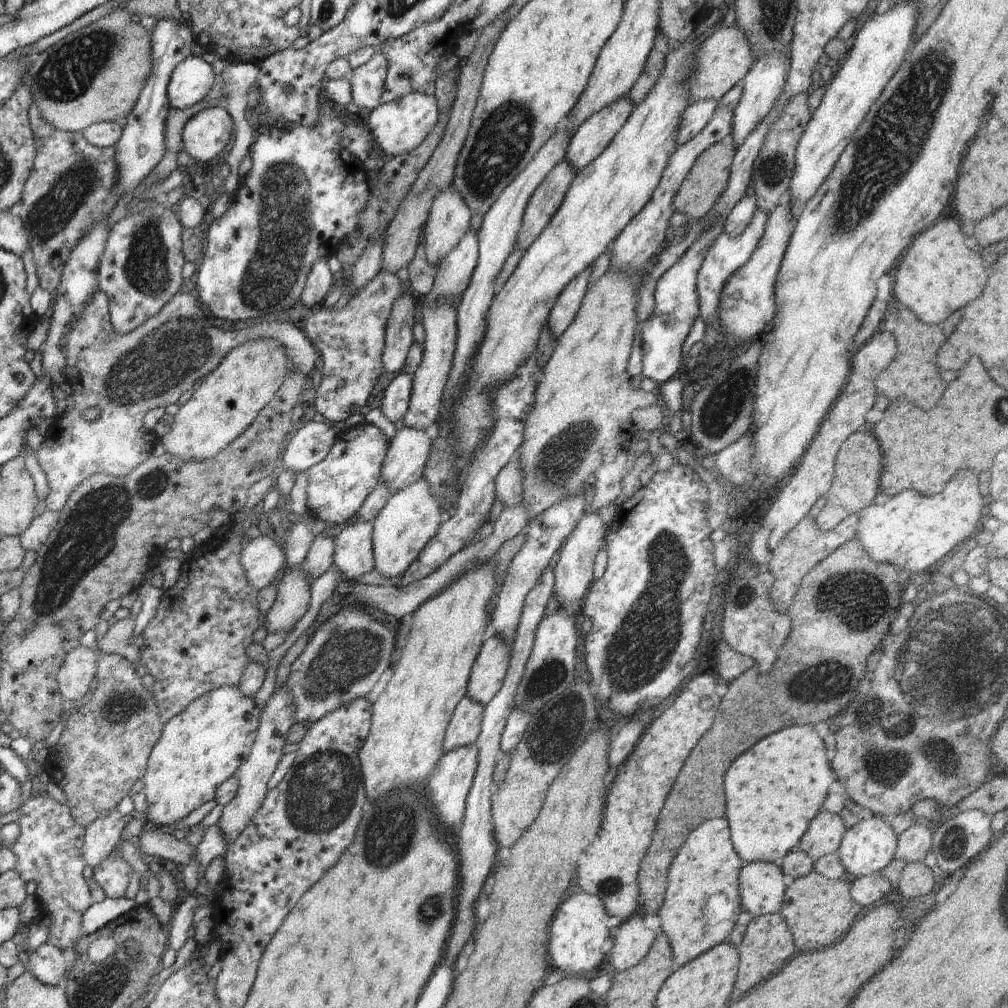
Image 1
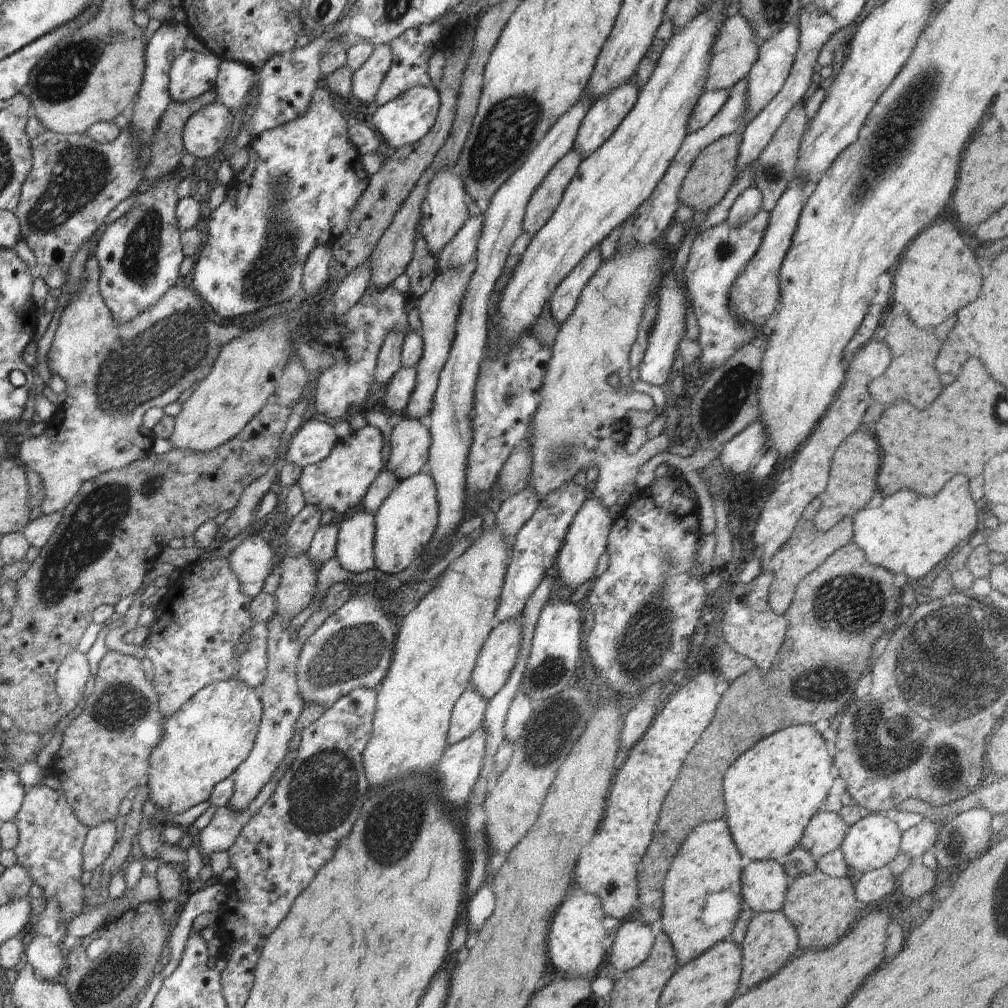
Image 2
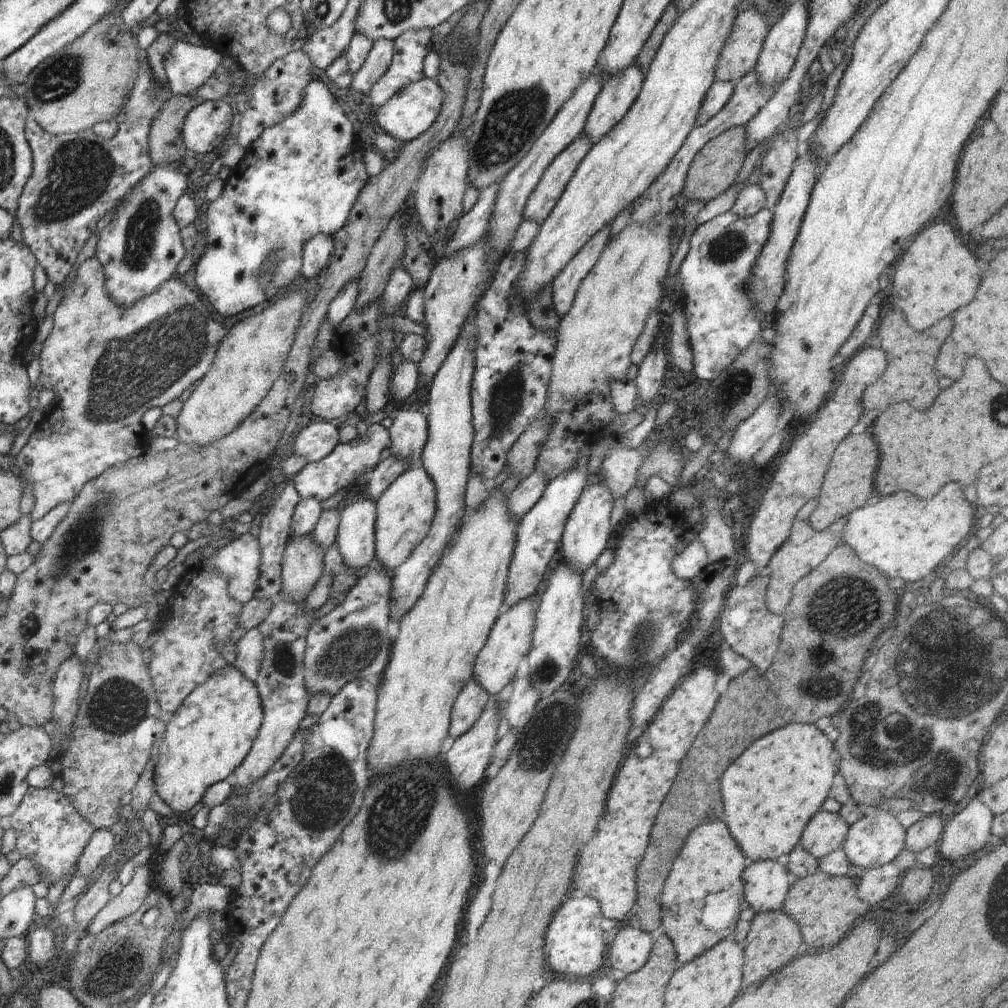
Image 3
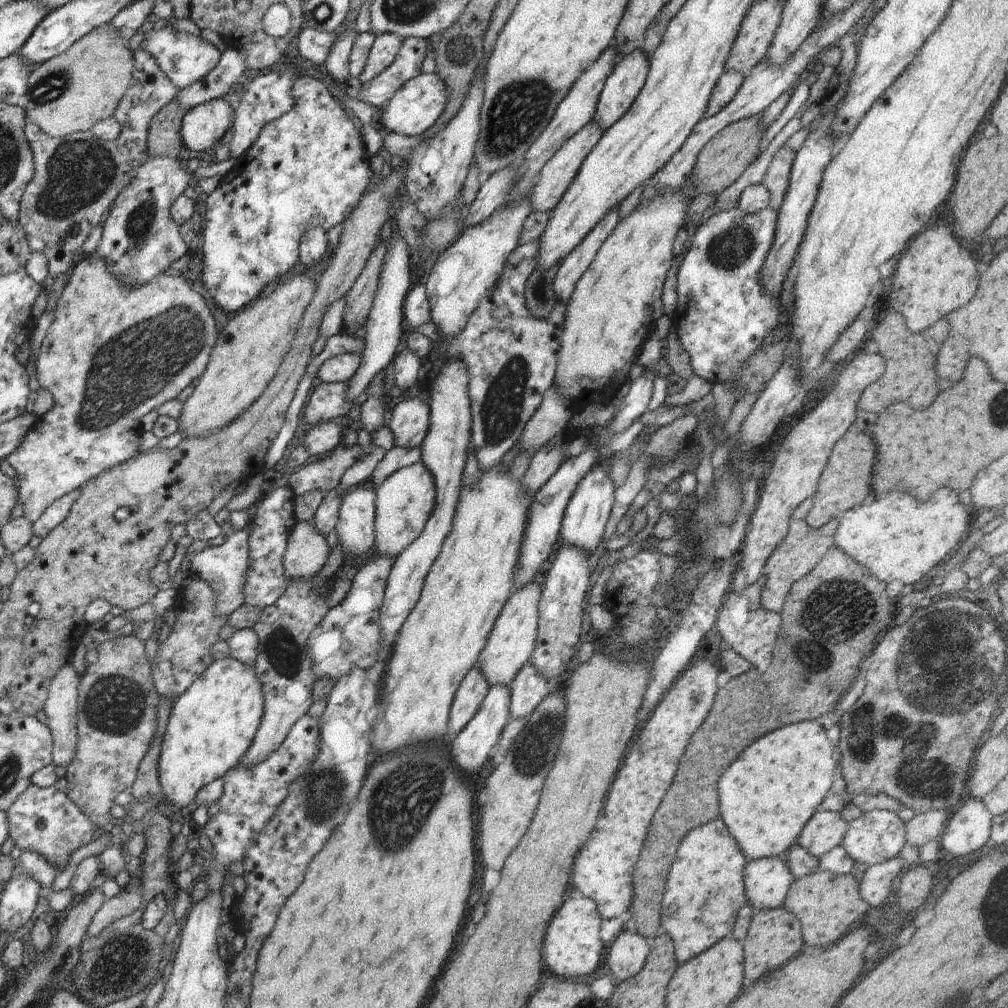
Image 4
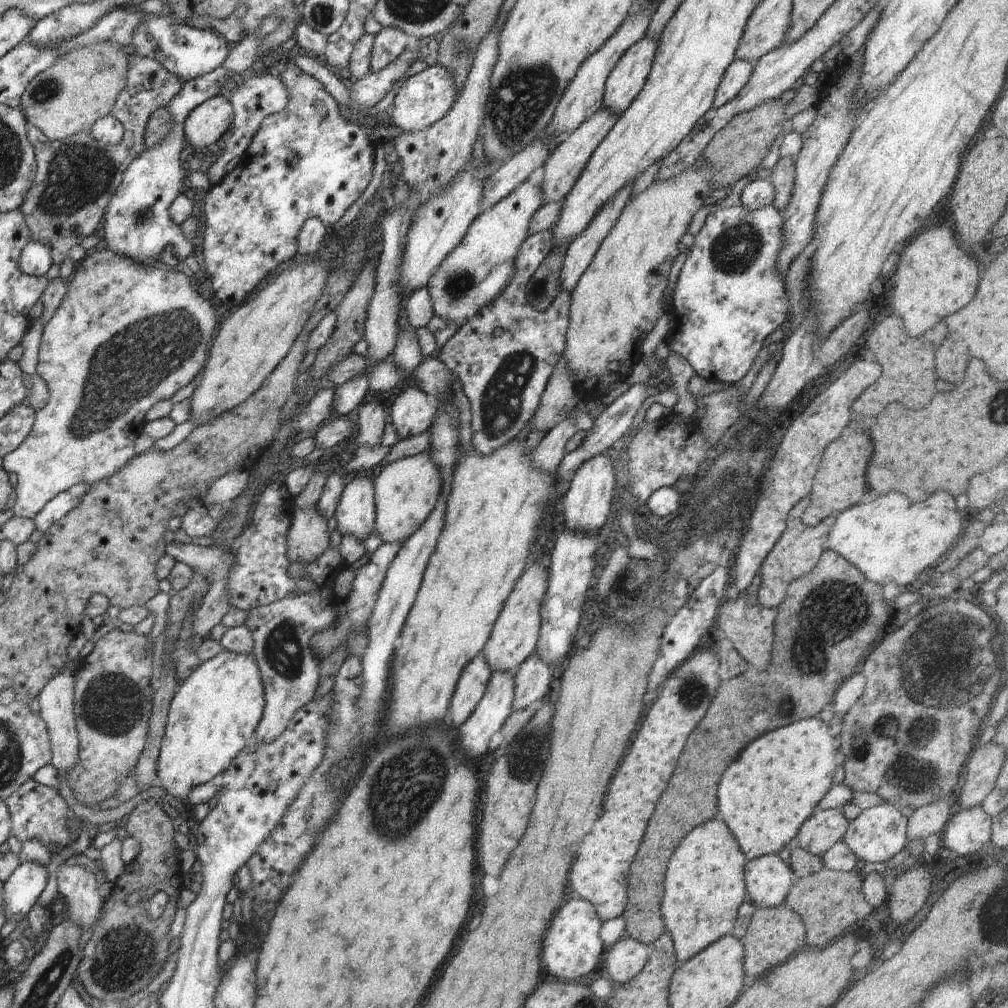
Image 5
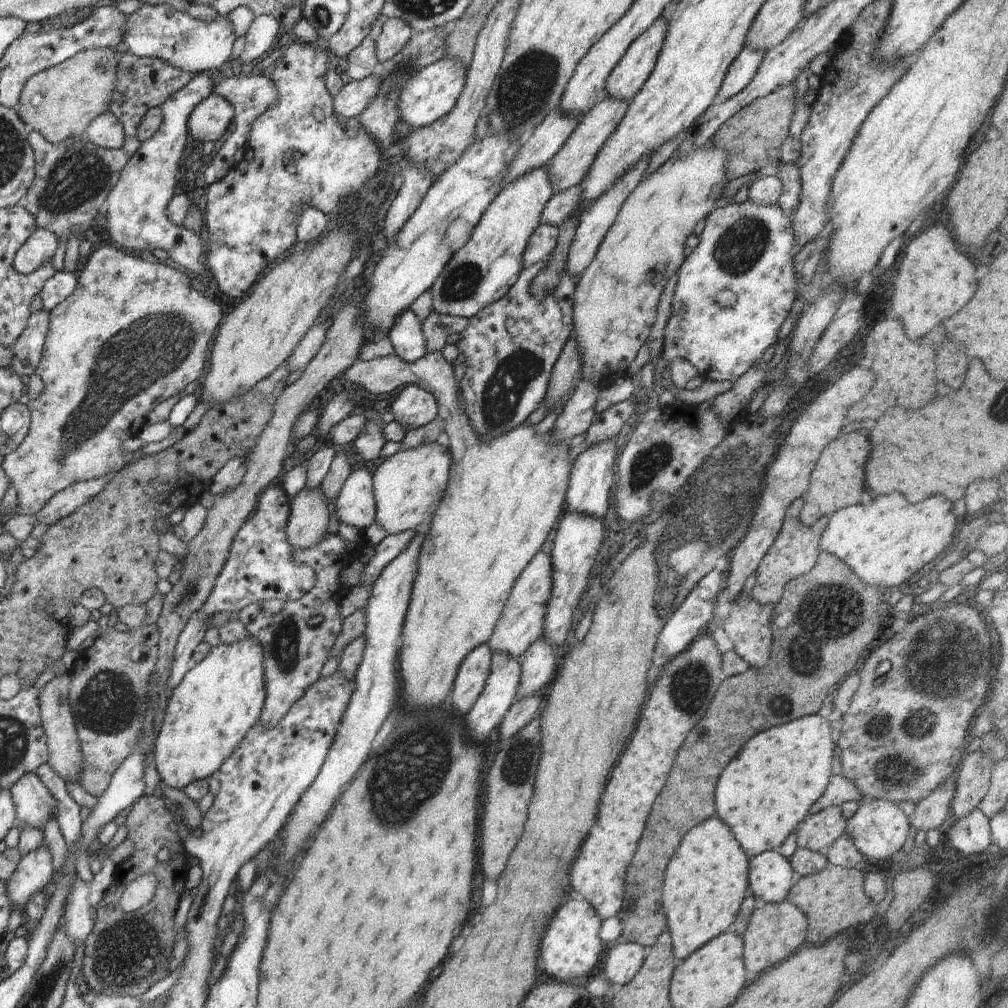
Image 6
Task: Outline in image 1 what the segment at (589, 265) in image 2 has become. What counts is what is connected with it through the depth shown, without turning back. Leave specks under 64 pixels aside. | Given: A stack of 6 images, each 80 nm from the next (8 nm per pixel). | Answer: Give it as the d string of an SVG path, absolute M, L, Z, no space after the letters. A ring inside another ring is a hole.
M591 266L570 280L566 288L555 300L554 306L549 314L549 319L547 320L547 326L556 340L566 332L566 329L572 324L572 321L578 314L582 299L588 290L590 273Z

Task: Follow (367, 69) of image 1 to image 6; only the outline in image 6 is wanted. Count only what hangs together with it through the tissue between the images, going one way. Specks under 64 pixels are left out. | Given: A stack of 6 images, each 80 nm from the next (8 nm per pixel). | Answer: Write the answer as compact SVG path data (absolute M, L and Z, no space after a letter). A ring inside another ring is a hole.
M386 19L382 32L375 40L376 56L380 63L390 60L401 51L414 35L414 31L400 19Z

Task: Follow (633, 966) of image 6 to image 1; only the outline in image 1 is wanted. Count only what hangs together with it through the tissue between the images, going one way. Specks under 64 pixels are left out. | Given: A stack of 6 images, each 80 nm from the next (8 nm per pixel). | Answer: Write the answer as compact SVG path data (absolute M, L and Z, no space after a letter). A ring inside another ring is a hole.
M634 916L623 921L608 944L610 962L616 972L628 970L642 962L656 938L657 932L646 927L642 919Z

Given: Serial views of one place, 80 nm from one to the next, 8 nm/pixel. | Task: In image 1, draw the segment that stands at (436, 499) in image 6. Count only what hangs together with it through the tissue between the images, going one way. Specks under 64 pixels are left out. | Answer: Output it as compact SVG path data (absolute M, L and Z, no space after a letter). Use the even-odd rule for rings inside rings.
M423 478L394 493L372 522L375 562L373 569L386 578L402 576L406 569L417 560L421 550L436 534L444 519L444 511L441 510L433 497L431 488Z

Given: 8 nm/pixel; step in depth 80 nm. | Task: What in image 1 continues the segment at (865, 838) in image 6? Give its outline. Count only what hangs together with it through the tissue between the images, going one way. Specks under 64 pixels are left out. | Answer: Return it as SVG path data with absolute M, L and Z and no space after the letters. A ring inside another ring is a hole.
M878 815L847 828L837 853L848 878L880 873L880 870L886 868L894 859L897 840L897 834L892 830L892 827L885 821L885 818Z

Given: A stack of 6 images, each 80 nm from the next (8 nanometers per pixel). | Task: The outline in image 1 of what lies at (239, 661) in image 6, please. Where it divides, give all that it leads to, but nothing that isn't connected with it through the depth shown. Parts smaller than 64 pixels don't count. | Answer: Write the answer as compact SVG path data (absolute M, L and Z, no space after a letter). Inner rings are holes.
M220 687L191 702L184 712L163 725L163 733L151 750L146 774L142 780L147 809L147 826L166 830L179 825L184 816L215 798L217 788L232 778L239 766L246 762L254 744L259 725L260 710L253 699L245 697L239 688Z

